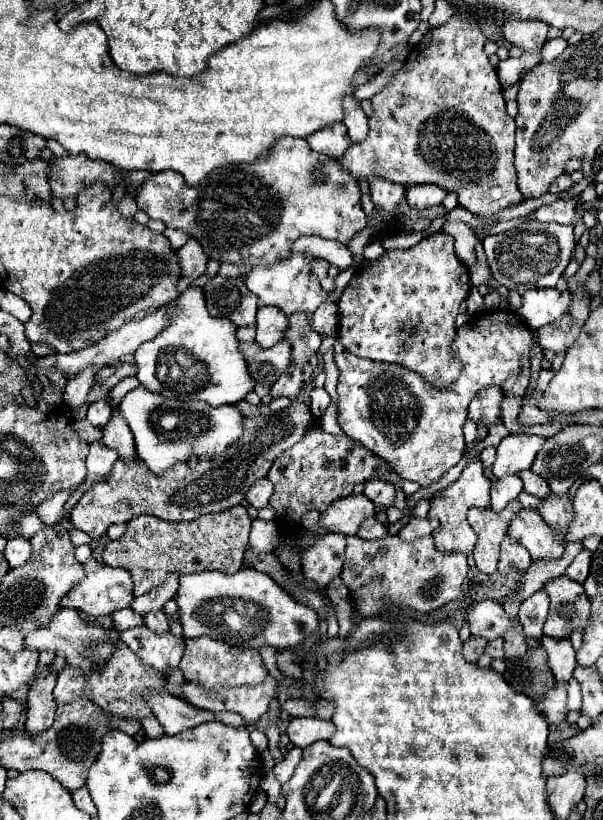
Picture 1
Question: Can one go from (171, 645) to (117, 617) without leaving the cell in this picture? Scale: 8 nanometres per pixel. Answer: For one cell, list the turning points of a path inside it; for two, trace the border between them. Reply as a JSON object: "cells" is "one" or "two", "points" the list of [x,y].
{"cells":"two","points":[[121,633],[125,632],[126,630],[138,628],[138,626],[143,625]]}

